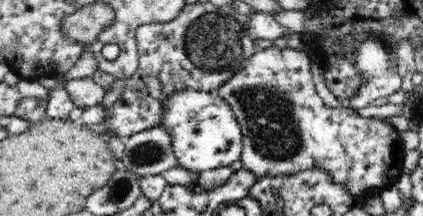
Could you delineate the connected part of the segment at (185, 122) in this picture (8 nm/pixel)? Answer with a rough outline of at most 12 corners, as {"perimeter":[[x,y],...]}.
{"perimeter":[[177,91],[157,127],[197,175],[241,160],[243,131],[215,92]]}

